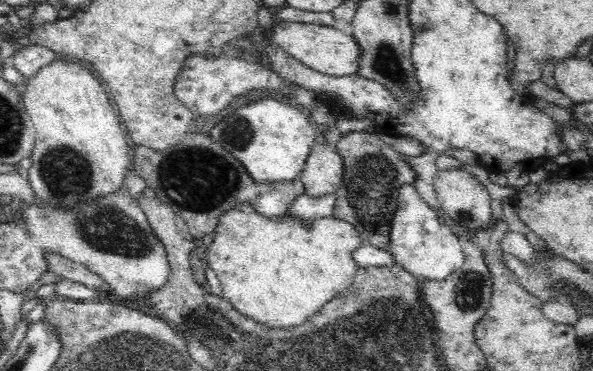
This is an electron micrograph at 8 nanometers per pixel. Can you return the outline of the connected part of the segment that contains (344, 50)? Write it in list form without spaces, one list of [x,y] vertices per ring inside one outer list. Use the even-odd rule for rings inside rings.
[[[277,21],[271,28],[268,41],[278,45],[297,61],[319,73],[343,77],[358,70],[358,61],[360,60],[358,43],[351,33],[347,34],[334,27],[322,26],[317,23]]]

